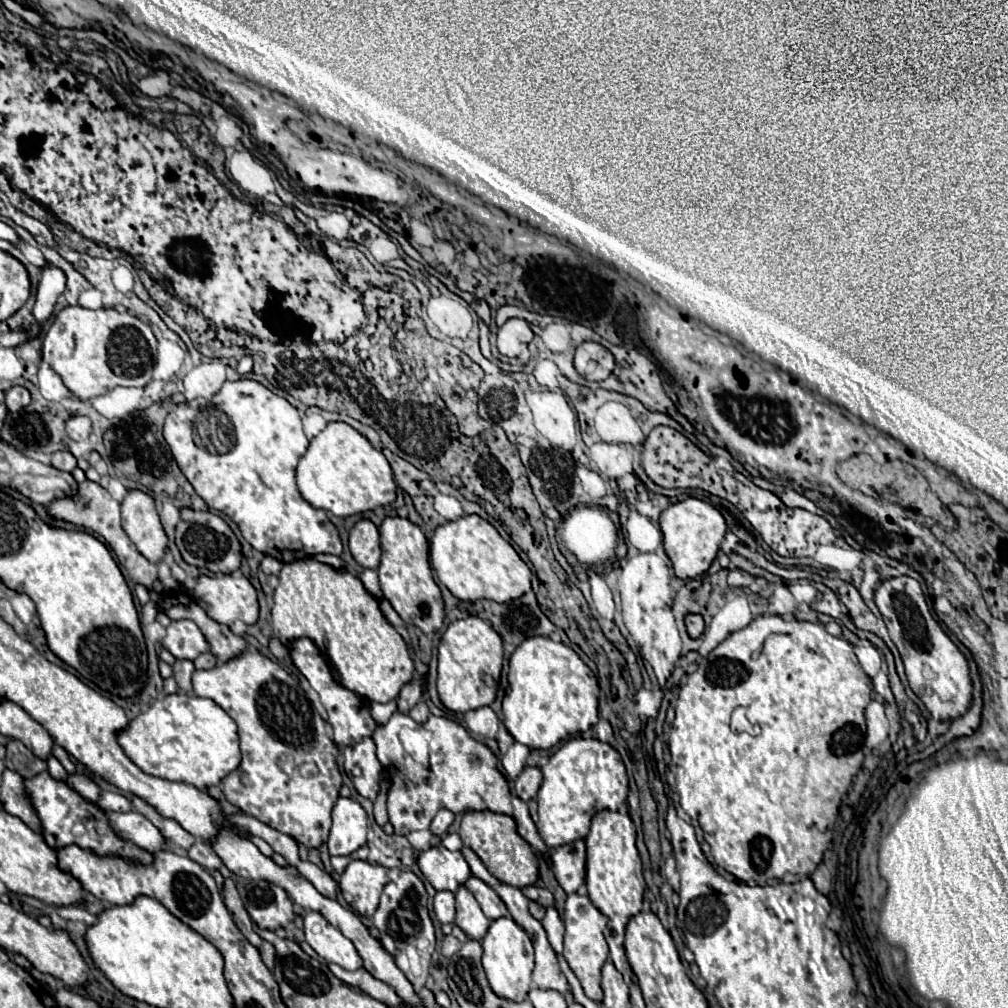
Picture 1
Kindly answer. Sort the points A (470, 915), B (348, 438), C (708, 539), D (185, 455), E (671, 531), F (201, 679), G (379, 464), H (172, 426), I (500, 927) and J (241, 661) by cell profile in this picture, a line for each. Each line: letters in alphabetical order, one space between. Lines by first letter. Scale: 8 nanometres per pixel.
A
B G
C E
D H
F J
I

